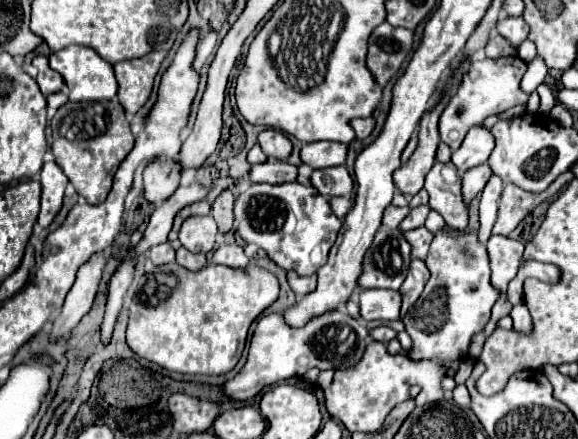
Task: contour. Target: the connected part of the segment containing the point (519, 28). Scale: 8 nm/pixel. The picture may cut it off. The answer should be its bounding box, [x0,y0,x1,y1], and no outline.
[497,17,529,47]

